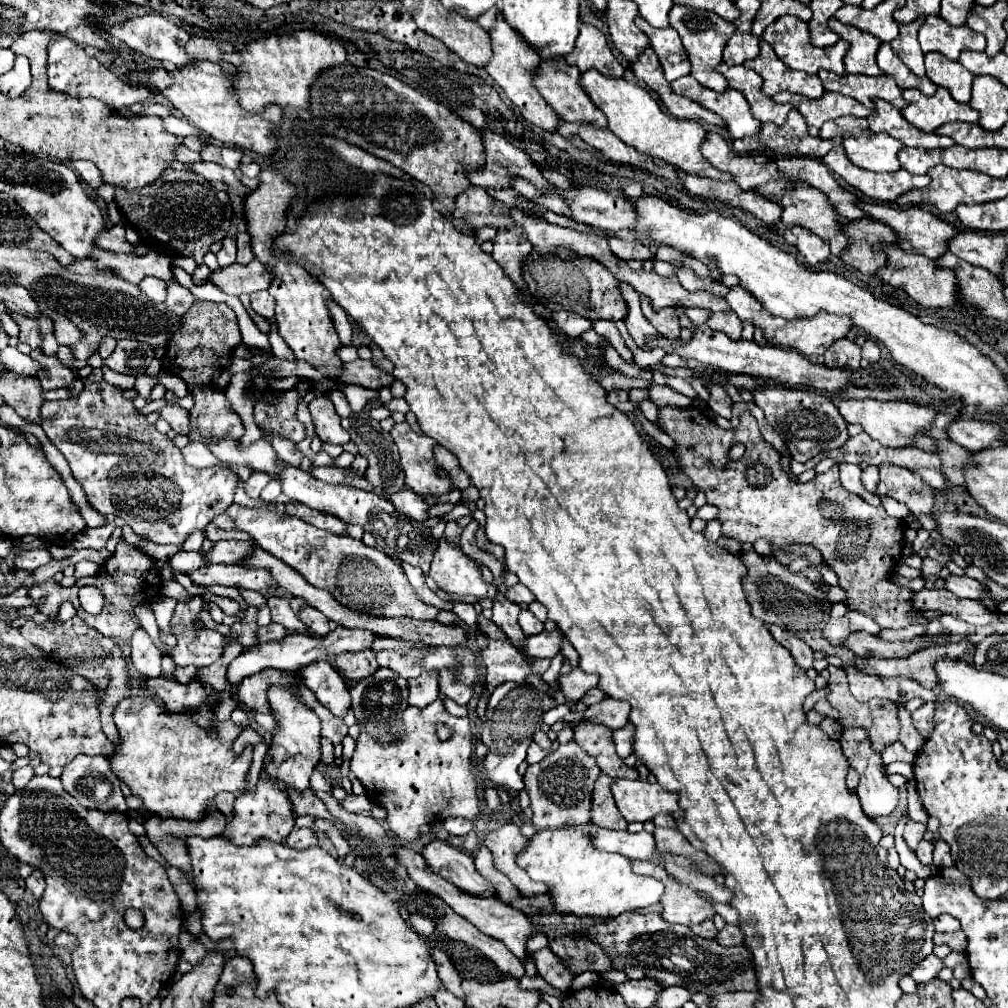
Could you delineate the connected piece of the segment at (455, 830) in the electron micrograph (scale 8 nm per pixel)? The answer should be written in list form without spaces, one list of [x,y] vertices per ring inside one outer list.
[[[449,817],[443,821],[443,827],[451,833],[451,835],[467,835],[469,831],[473,831],[473,821],[469,819],[463,819],[463,817]]]

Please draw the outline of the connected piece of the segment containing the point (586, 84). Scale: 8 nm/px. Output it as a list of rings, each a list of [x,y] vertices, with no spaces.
[[[589,69],[581,73],[579,85],[583,85],[585,93],[591,97],[591,101],[601,109],[609,121],[609,129],[627,145],[635,147],[641,153],[649,153],[653,157],[663,159],[665,163],[683,169],[689,175],[697,177],[711,177],[719,181],[729,181],[731,177],[717,171],[699,151],[699,145],[705,137],[705,129],[699,121],[689,121],[689,119],[677,119],[673,115],[665,115],[655,97],[641,85],[621,79],[611,79],[595,69]]]

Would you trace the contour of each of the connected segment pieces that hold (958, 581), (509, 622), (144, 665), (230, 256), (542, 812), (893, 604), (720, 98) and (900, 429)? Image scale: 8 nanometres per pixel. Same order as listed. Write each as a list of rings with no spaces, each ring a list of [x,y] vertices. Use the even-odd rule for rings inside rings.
[[[947,575],[943,581],[945,581],[945,589],[955,593],[957,597],[967,597],[967,599],[975,599],[975,601],[981,601],[983,597],[993,599],[991,595],[983,593],[979,581],[967,577],[967,575]]]
[[[497,591],[497,597],[493,599],[493,623],[497,623],[497,627],[501,627],[507,639],[511,639],[513,643],[521,643],[527,637],[517,623],[519,611],[521,607],[517,603],[507,601],[507,597]]]
[[[143,627],[133,633],[131,639],[131,663],[133,667],[143,673],[145,677],[159,677],[161,675],[161,651],[147,635]]]
[[[231,237],[223,239],[223,245],[221,245],[221,251],[217,253],[217,259],[219,259],[221,267],[235,263],[235,239],[231,239]]]
[[[571,741],[559,747],[559,771],[545,769],[541,763],[529,765],[525,773],[525,789],[531,797],[533,809],[533,825],[537,831],[543,829],[567,829],[573,825],[587,823],[591,819],[591,793],[593,783],[599,775],[599,765],[593,757],[585,755],[583,749]]]
[[[665,405],[659,407],[657,425],[675,441],[675,459],[679,461],[685,475],[693,481],[697,491],[703,491],[707,495],[707,503],[715,505],[719,509],[717,519],[723,525],[723,537],[735,539],[741,545],[753,543],[755,539],[767,539],[779,547],[787,543],[805,543],[813,545],[825,559],[825,563],[835,569],[841,587],[847,591],[847,605],[851,609],[857,609],[871,617],[879,627],[883,629],[901,629],[911,625],[911,621],[905,617],[907,611],[913,611],[911,597],[913,591],[907,587],[899,587],[889,581],[889,575],[893,573],[895,565],[899,563],[899,555],[903,551],[903,521],[885,515],[883,507],[873,507],[867,501],[863,501],[859,495],[849,493],[839,483],[839,469],[833,465],[829,471],[815,475],[807,483],[795,483],[791,481],[779,465],[779,453],[761,437],[757,429],[757,421],[749,411],[741,413],[741,423],[733,431],[725,431],[717,427],[709,417],[705,417],[697,407],[675,407]],[[733,443],[743,443],[747,447],[745,455],[729,463],[725,459],[727,449]]]
[[[693,75],[675,79],[671,83],[671,87],[675,93],[685,95],[685,97],[697,101],[699,105],[707,107],[709,111],[717,113],[719,117],[723,117],[727,121],[727,131],[733,139],[755,135],[761,129],[761,121],[757,121],[753,117],[749,103],[745,101],[743,93],[739,93],[737,89],[713,93],[711,89],[701,87],[701,83],[697,79],[693,79]]]
[[[835,399],[835,405],[847,423],[857,423],[863,431],[885,447],[907,447],[915,433],[927,431],[935,413],[933,409],[913,405],[909,401],[877,401],[877,399]]]

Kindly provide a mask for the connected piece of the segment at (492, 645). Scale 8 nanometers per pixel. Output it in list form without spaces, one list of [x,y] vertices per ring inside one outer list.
[[[489,639],[487,647],[479,649],[481,661],[487,669],[487,683],[505,683],[505,681],[521,681],[525,683],[531,675],[529,665],[535,661],[533,657],[517,651],[511,641],[493,641]]]

